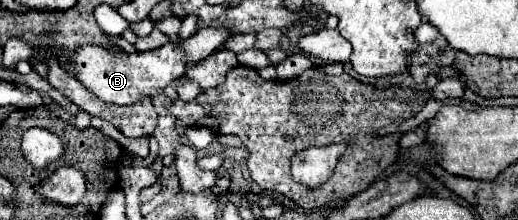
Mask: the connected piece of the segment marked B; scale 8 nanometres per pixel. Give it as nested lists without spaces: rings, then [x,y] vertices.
[[[223,25],[221,27],[203,27],[203,29],[199,29],[199,33],[195,33],[195,37],[189,37],[187,41],[181,41],[179,45],[167,43],[163,47],[135,53],[135,55],[127,55],[121,51],[113,53],[113,51],[107,51],[97,45],[83,45],[83,49],[79,49],[79,53],[75,55],[75,63],[71,65],[69,71],[73,71],[77,75],[77,79],[83,81],[83,85],[87,89],[91,89],[103,101],[117,103],[117,105],[131,105],[137,99],[141,99],[141,95],[147,95],[147,97],[157,95],[173,79],[181,77],[191,67],[191,63],[195,65],[195,63],[207,59],[213,51],[221,49],[225,45],[225,41],[233,35],[235,35],[235,31],[231,31]]]

